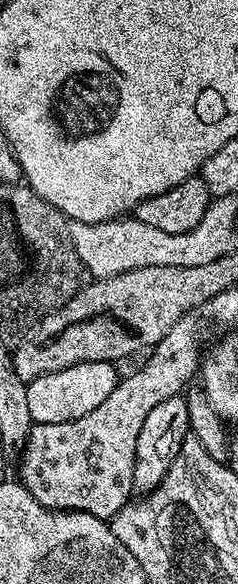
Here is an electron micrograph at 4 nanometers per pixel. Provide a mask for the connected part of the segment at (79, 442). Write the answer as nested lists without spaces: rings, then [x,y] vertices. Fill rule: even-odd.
[[[172,329],[153,347],[151,354],[154,355],[142,368],[131,378],[123,377],[106,397],[104,404],[92,408],[88,416],[80,416],[80,420],[64,424],[31,425],[30,439],[26,442],[24,451],[24,458],[27,458],[24,485],[30,495],[50,510],[80,510],[103,520],[109,520],[121,512],[135,493],[136,440],[140,440],[140,428],[144,428],[144,419],[148,412],[152,412],[152,408],[156,408],[156,404],[160,404],[160,400],[179,397],[187,389],[186,381],[193,374],[195,377],[200,370],[198,352],[199,344],[192,344],[190,338],[183,336],[177,329]]]

